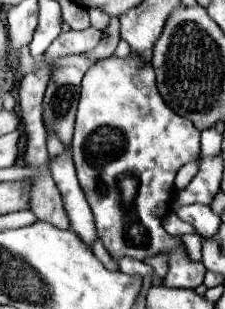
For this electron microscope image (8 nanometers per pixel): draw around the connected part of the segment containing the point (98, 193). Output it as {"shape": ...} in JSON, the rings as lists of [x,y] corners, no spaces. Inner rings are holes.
{"shape":[[[112,55],[100,59],[100,63],[96,61],[86,71],[76,111],[72,155],[80,187],[94,213],[98,237],[114,259],[130,257],[142,261],[156,253],[167,254],[169,270],[163,282],[166,287],[196,289],[206,273],[201,262],[188,257],[181,238],[172,237],[162,227],[162,217],[170,213],[174,199],[176,173],[182,165],[198,159],[198,147],[200,131],[164,103],[156,89],[156,73],[150,61],[146,63],[140,55],[124,59]],[[122,175],[138,181],[136,197],[128,209],[122,205],[118,187],[118,177]],[[130,215],[144,227],[140,235],[130,233],[130,221],[126,221]]]}

